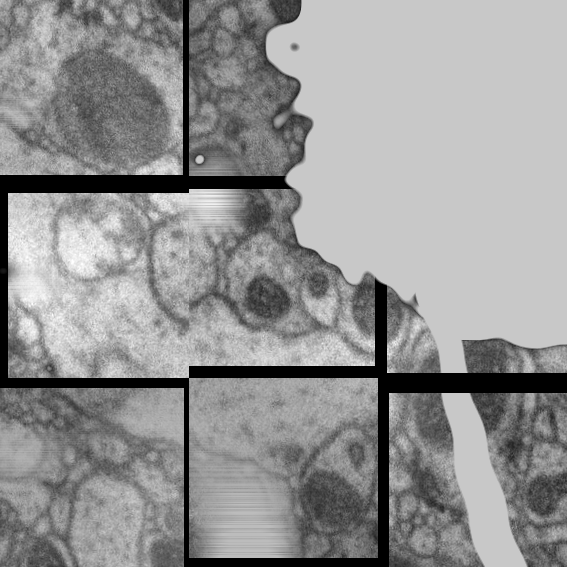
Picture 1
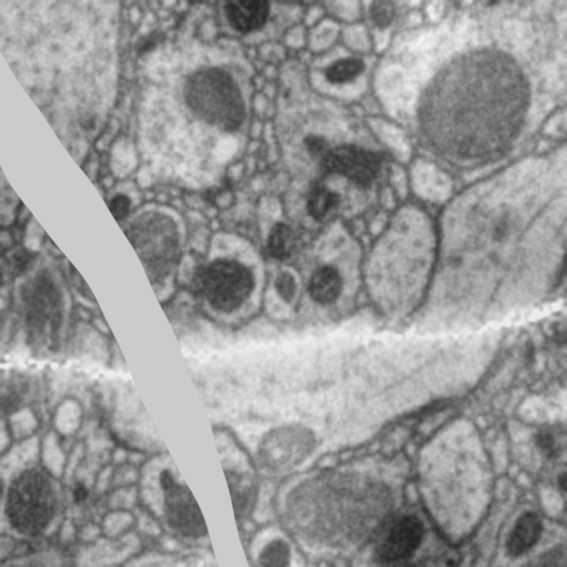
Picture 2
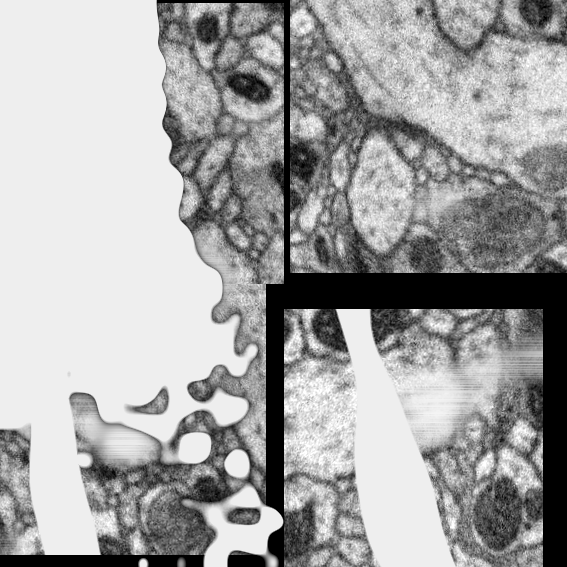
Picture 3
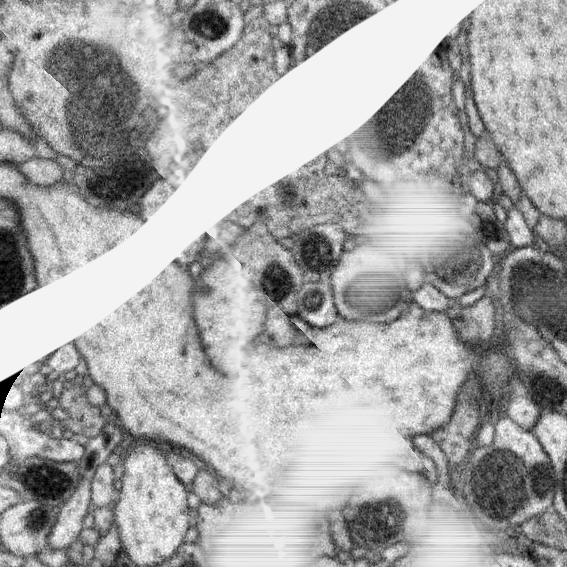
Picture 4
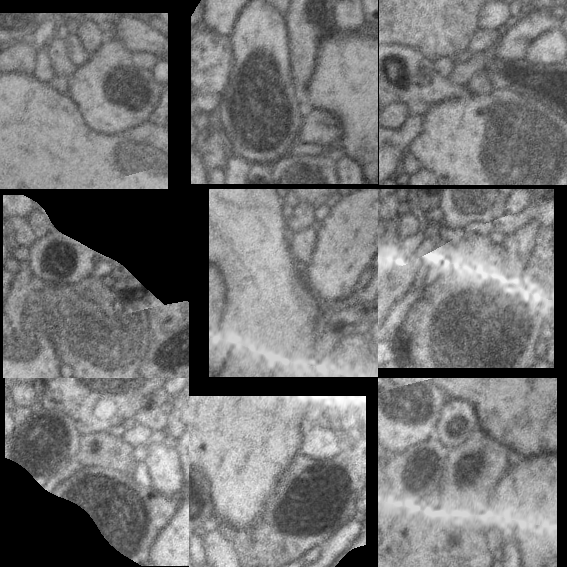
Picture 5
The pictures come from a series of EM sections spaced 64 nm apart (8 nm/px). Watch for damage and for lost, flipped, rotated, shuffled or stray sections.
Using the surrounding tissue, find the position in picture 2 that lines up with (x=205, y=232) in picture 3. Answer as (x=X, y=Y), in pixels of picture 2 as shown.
(x=412, y=217)

